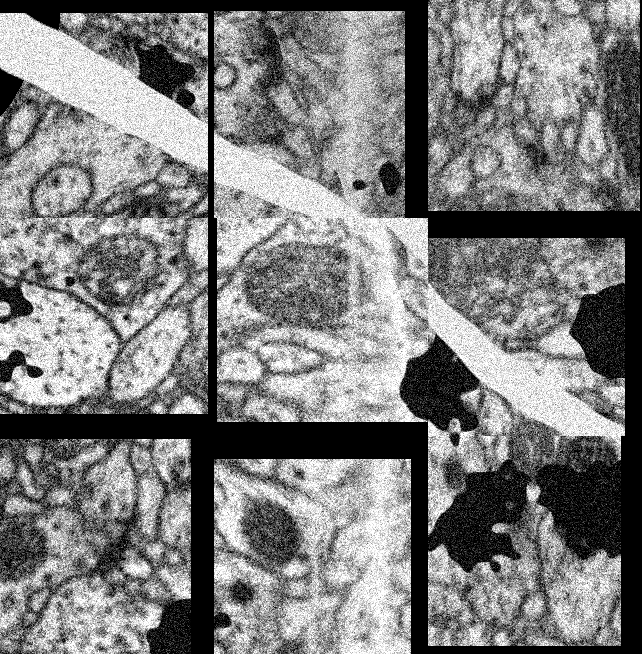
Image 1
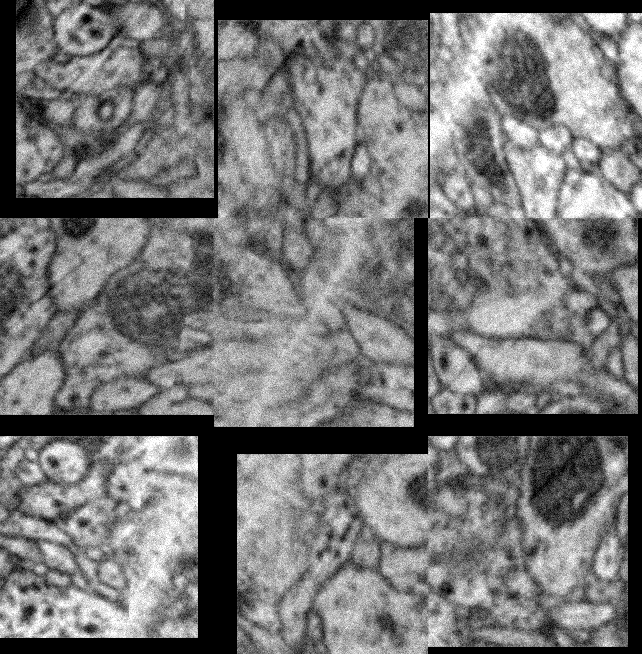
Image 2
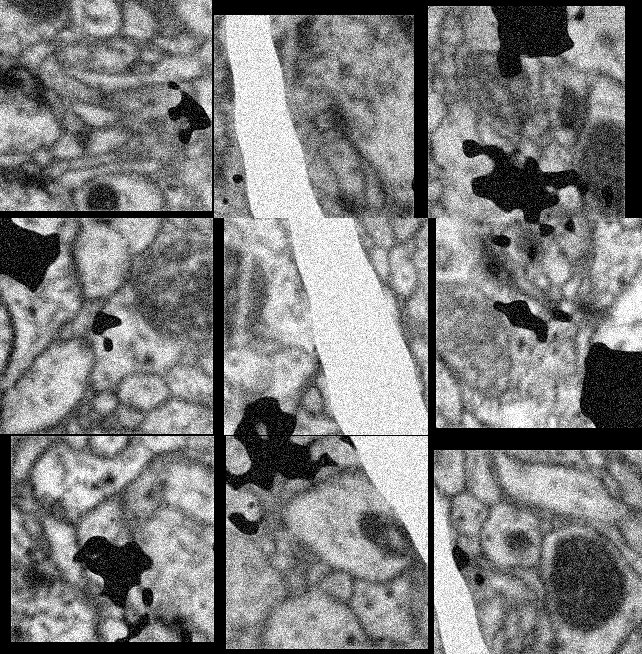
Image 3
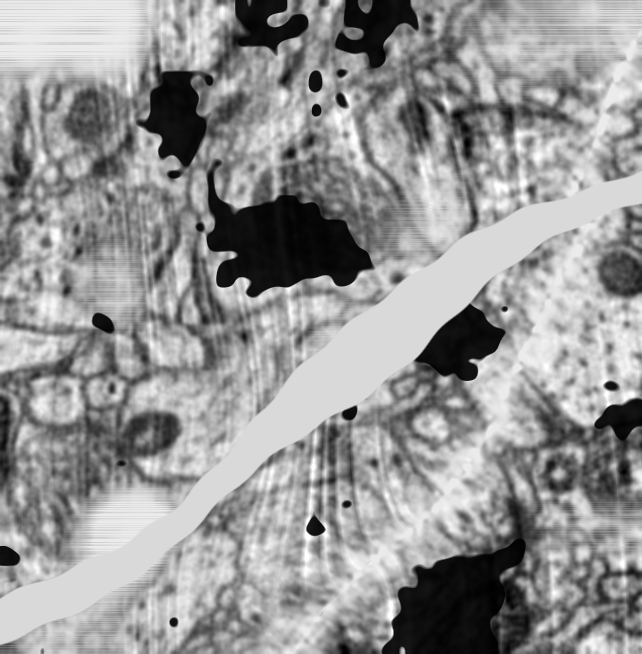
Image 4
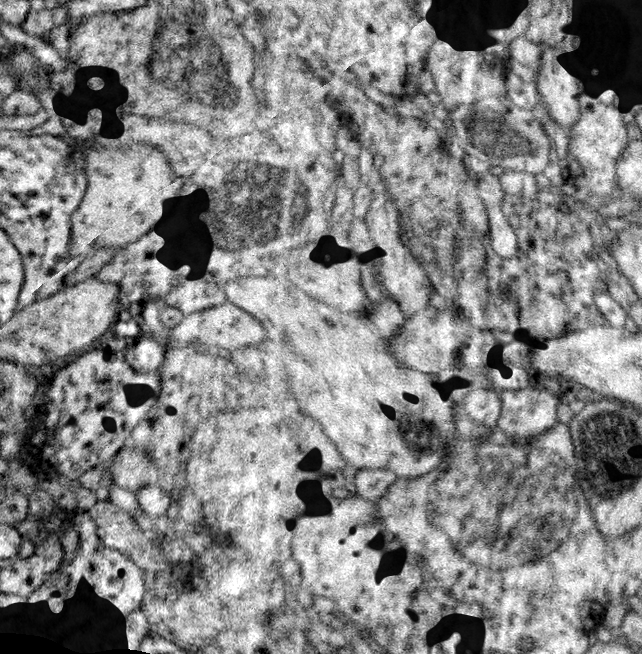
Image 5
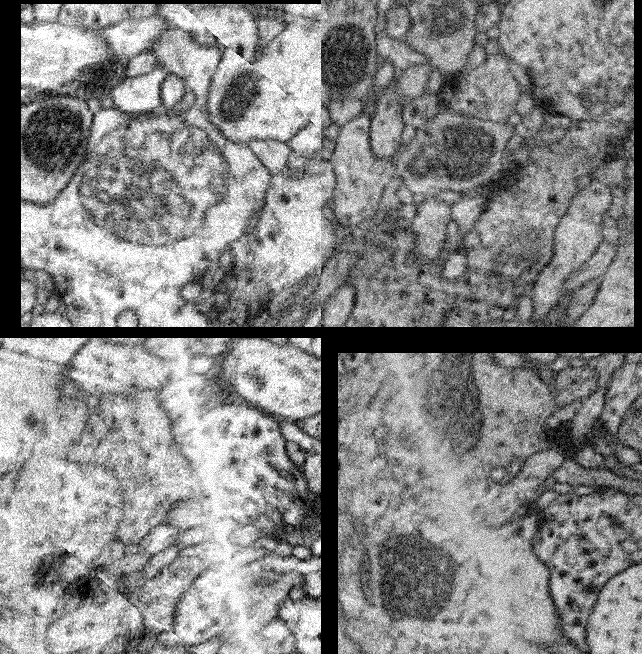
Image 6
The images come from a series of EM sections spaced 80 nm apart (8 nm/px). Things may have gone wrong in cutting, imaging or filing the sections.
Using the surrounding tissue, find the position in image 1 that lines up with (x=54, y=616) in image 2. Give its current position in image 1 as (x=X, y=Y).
(x=114, y=634)

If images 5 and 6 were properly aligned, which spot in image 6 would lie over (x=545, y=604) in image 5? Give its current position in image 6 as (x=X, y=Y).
(x=109, y=276)

